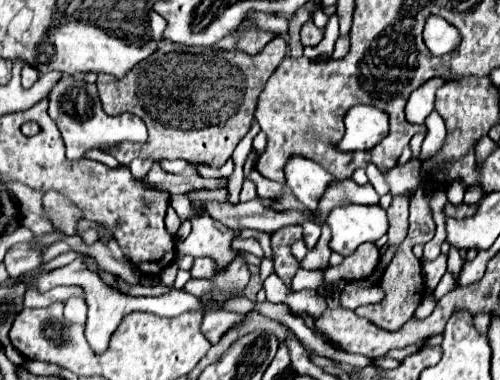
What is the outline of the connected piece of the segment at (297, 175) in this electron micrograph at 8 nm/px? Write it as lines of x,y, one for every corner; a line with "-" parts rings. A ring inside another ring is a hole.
295,156
295,160
287,164
287,186
315,216
319,214
319,200
323,198
327,186
333,182
335,178
325,168
303,156

